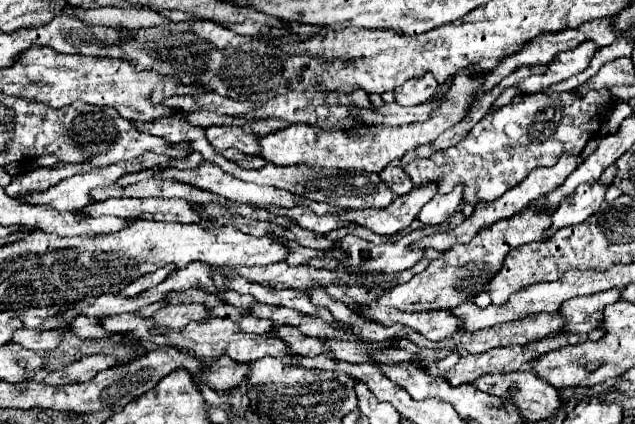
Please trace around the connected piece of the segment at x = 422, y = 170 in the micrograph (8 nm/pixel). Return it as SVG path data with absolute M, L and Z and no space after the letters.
M608 90L589 91L584 97L578 97L574 91L564 91L564 93L534 93L534 95L518 95L510 105L488 113L482 117L470 133L456 143L454 147L446 151L436 151L428 159L416 157L404 167L404 173L410 177L414 185L424 185L424 183L436 183L438 193L450 193L450 189L458 183L462 183L462 203L466 205L476 205L476 203L490 203L498 197L502 197L508 189L516 187L520 181L524 181L532 169L538 167L552 167L564 153L580 153L586 145L588 139L592 139L598 129L602 127L606 115L614 105L614 97L610 97Z

